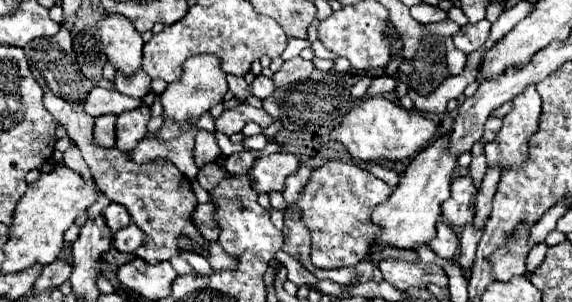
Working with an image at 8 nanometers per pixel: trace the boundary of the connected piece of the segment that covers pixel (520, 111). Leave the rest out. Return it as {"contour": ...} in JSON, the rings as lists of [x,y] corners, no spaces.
{"contour":[[[528,86],[520,96],[516,96],[514,100],[514,106],[512,110],[504,116],[504,124],[496,136],[494,142],[486,144],[484,146],[484,152],[486,152],[486,160],[488,160],[488,166],[500,166],[500,170],[508,170],[512,166],[522,166],[528,158],[528,140],[530,136],[536,132],[538,128],[538,120],[540,120],[540,94],[536,92],[536,86]]]}

